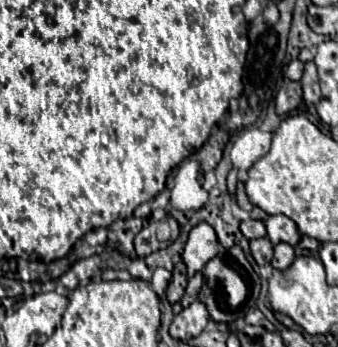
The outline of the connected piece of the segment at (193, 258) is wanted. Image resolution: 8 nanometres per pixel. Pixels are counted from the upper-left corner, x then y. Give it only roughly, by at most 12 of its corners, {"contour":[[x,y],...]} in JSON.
{"contour":[[200,222],[182,252],[188,278],[218,254],[214,228]]}

